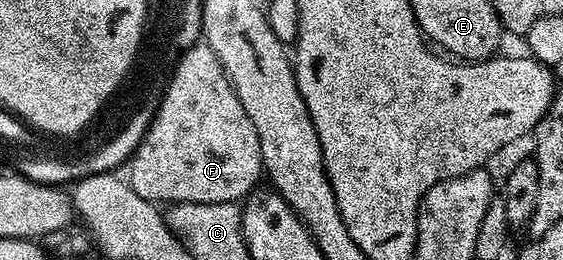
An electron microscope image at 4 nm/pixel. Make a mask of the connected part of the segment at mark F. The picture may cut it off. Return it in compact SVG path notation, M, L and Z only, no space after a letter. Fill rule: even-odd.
M194 45L173 66L162 103L129 165L132 191L155 203L238 203L257 186L264 173L260 139L212 47Z

